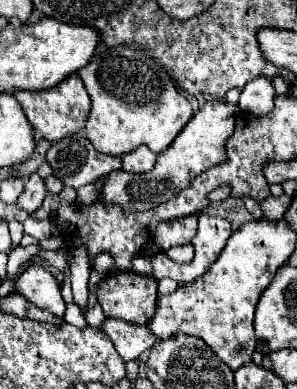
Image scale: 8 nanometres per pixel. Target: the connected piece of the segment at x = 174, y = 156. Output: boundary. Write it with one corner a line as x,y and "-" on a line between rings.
205,103
205,107
199,109
199,113
195,113
191,121
181,129
175,141
161,155
157,155
155,167
149,173
113,171
111,175
107,175
99,201
123,205
125,209
145,211
177,197
179,191
189,187
195,175
201,175
201,171
207,171
217,163
225,163
225,141
229,139
229,135
233,135
235,115
239,111
241,109
231,103

